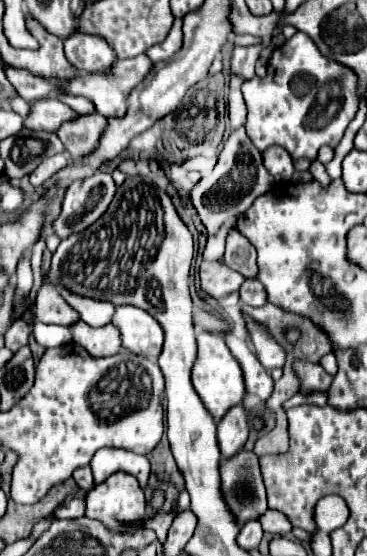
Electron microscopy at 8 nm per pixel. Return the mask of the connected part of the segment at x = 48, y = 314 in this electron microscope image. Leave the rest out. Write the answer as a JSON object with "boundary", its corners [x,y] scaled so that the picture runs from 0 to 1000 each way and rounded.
{"boundary":[[[128,509],[101,529],[93,558],[98,576],[125,583],[191,585],[218,574],[213,559],[163,534],[158,520]]]}

